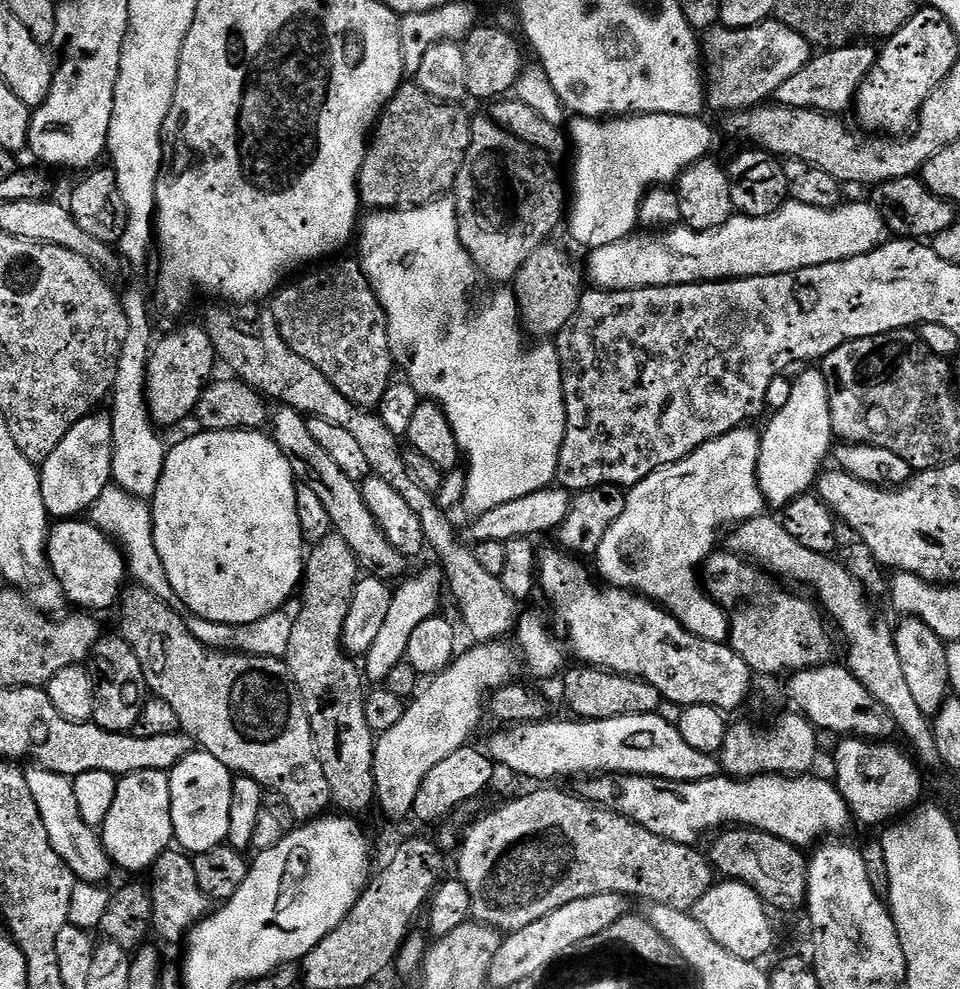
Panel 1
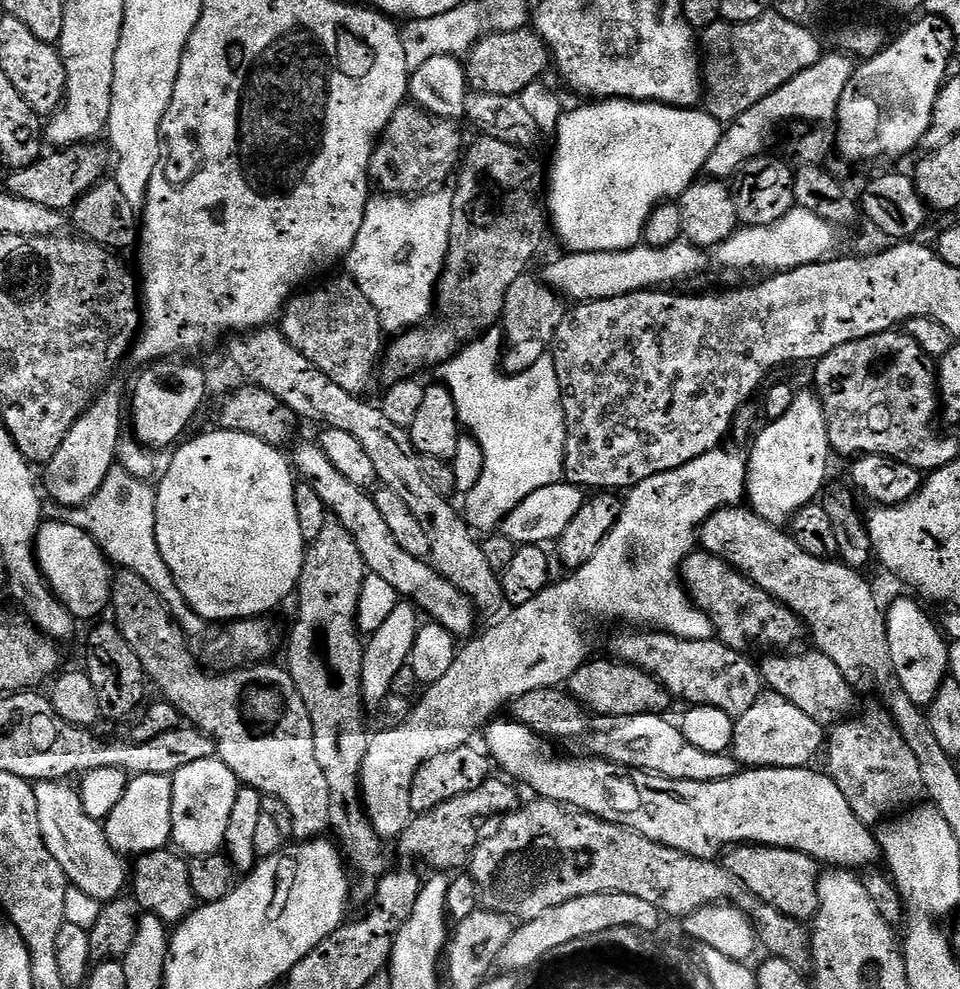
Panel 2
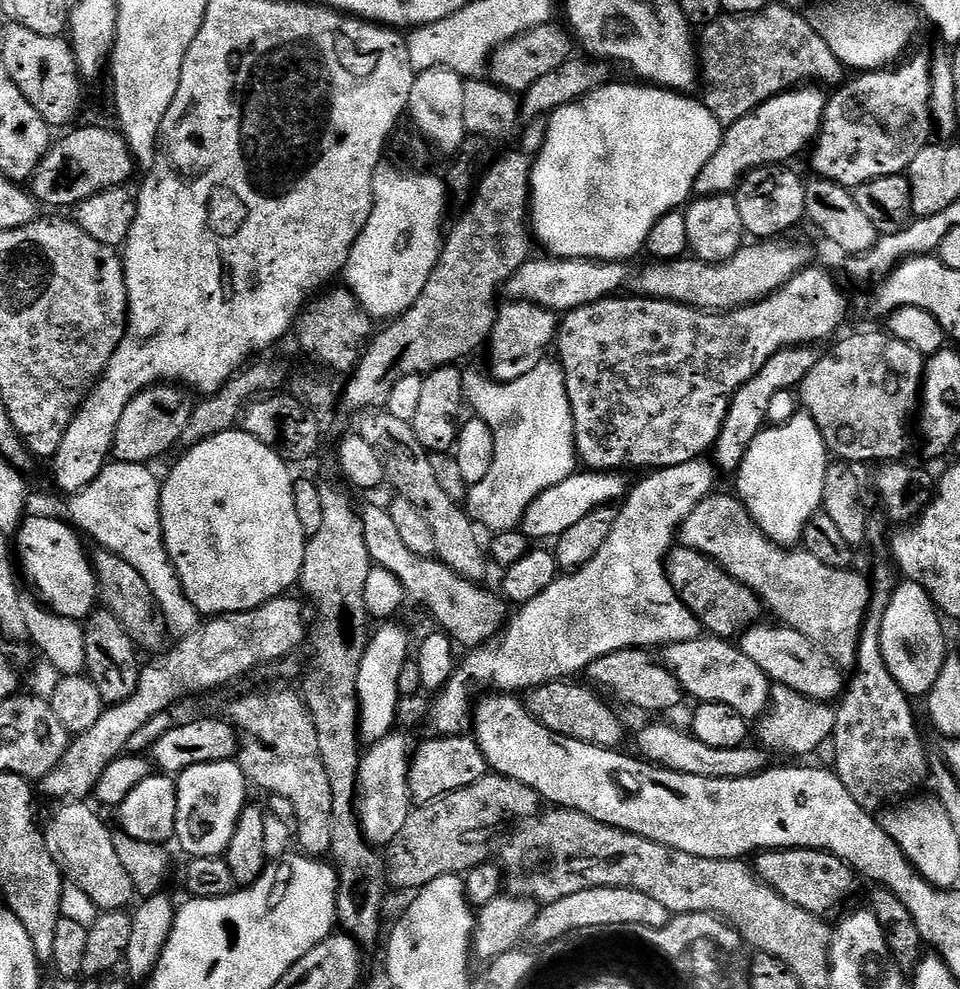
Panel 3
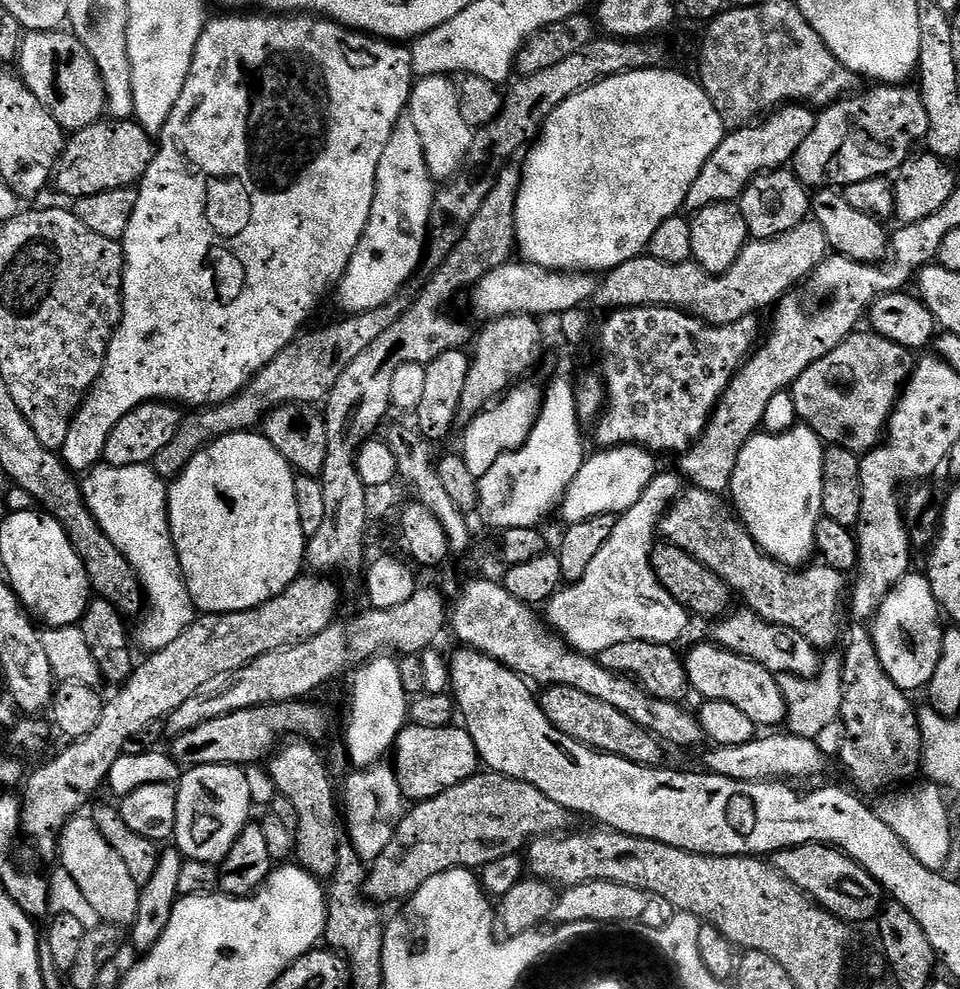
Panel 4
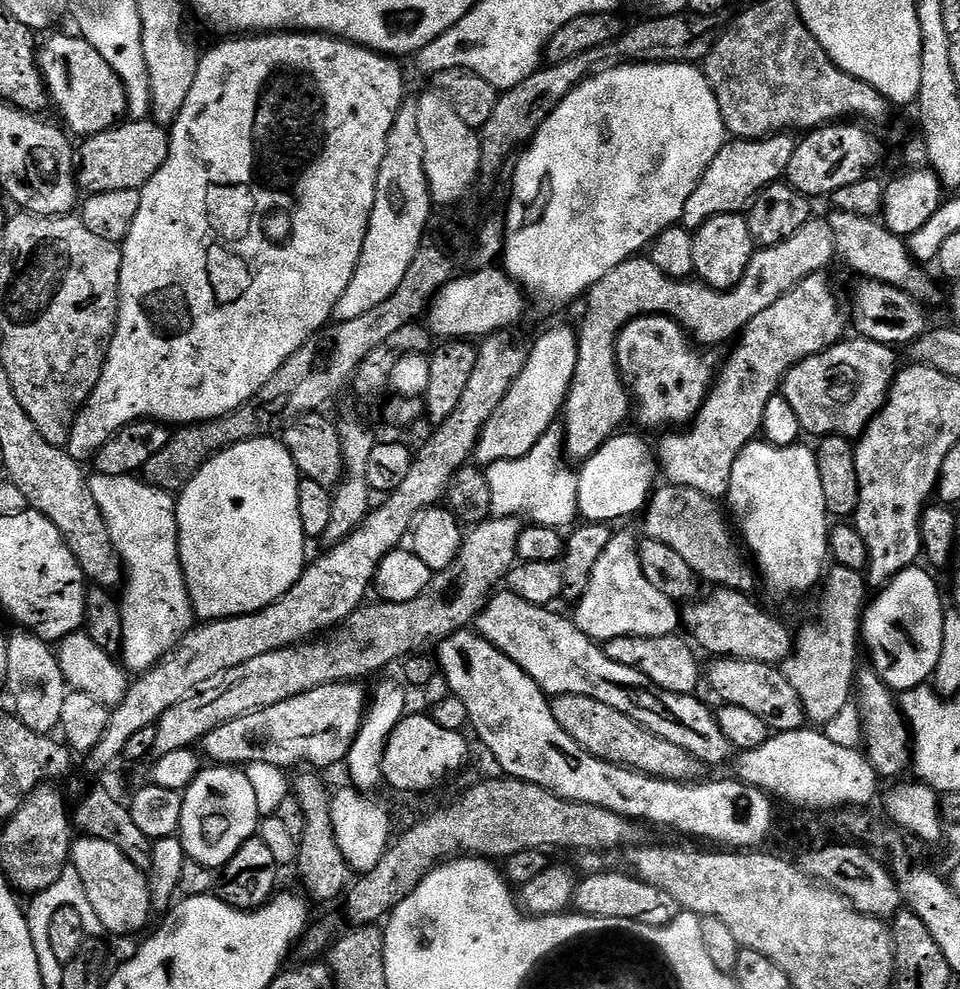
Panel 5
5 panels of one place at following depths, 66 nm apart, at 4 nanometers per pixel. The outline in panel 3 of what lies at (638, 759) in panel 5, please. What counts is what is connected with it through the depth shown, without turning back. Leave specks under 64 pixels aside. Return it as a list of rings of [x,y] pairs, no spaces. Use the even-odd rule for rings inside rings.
[[[568,678],[551,680],[549,684],[541,684],[539,688],[529,691],[526,696],[528,713],[554,734],[562,734],[566,738],[574,738],[587,744],[596,744],[599,748],[619,749],[624,740],[624,724],[608,709],[609,701],[599,691],[583,683],[572,683],[576,682]]]

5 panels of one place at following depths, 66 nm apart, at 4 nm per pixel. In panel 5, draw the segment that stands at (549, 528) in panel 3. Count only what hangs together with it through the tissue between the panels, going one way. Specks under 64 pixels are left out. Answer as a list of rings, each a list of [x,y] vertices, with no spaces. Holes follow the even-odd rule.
[[[620,432],[605,442],[577,473],[576,498],[579,515],[589,523],[612,524],[614,520],[643,511],[657,476],[659,461],[653,447],[638,436]]]

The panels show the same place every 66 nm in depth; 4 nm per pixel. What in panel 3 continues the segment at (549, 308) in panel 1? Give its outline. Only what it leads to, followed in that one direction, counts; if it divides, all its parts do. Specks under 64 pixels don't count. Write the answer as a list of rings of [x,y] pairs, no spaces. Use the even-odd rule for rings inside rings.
[[[512,300],[507,303],[499,305],[494,330],[486,345],[489,368],[487,371],[492,379],[500,384],[514,382],[530,374],[530,370],[534,370],[534,366],[538,366],[540,361],[545,359],[547,352],[544,351],[553,347],[558,331],[557,313],[550,309],[525,300]]]

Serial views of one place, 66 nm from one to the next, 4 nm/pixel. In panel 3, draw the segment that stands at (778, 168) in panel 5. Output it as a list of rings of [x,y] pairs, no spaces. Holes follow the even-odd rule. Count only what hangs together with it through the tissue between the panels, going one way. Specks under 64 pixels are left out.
[[[801,86],[789,88],[787,92],[771,96],[766,102],[762,102],[762,106],[754,109],[749,116],[744,116],[738,122],[727,125],[724,128],[724,136],[720,139],[720,148],[714,154],[714,158],[710,158],[710,162],[706,162],[706,166],[702,166],[702,174],[698,174],[694,189],[695,195],[697,197],[723,196],[735,193],[745,174],[751,172],[753,168],[780,166],[785,162],[792,162],[788,160],[794,159],[804,147],[807,149],[820,135],[827,105],[828,96],[823,87]]]

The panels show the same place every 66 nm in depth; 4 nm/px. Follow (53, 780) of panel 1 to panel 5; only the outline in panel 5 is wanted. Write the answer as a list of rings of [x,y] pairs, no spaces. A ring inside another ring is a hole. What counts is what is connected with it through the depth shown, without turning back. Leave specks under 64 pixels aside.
[[[77,837],[72,844],[70,862],[78,870],[90,906],[93,906],[98,920],[109,935],[134,934],[147,924],[154,910],[147,875],[134,866],[116,846],[101,839]]]

